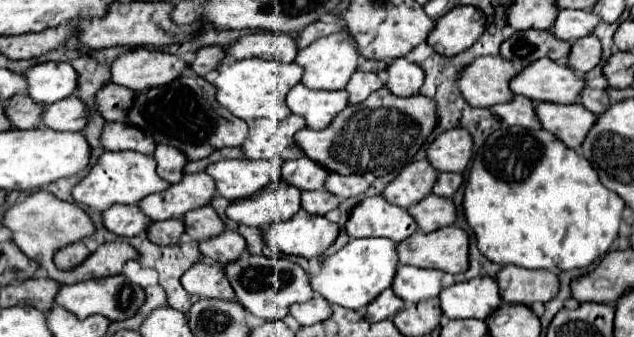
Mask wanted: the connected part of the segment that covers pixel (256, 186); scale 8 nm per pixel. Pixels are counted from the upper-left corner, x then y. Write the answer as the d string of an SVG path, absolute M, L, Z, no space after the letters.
M280 157L272 161L250 161L250 159L224 159L206 169L216 181L216 193L236 201L254 195L270 183L270 169L282 165Z

